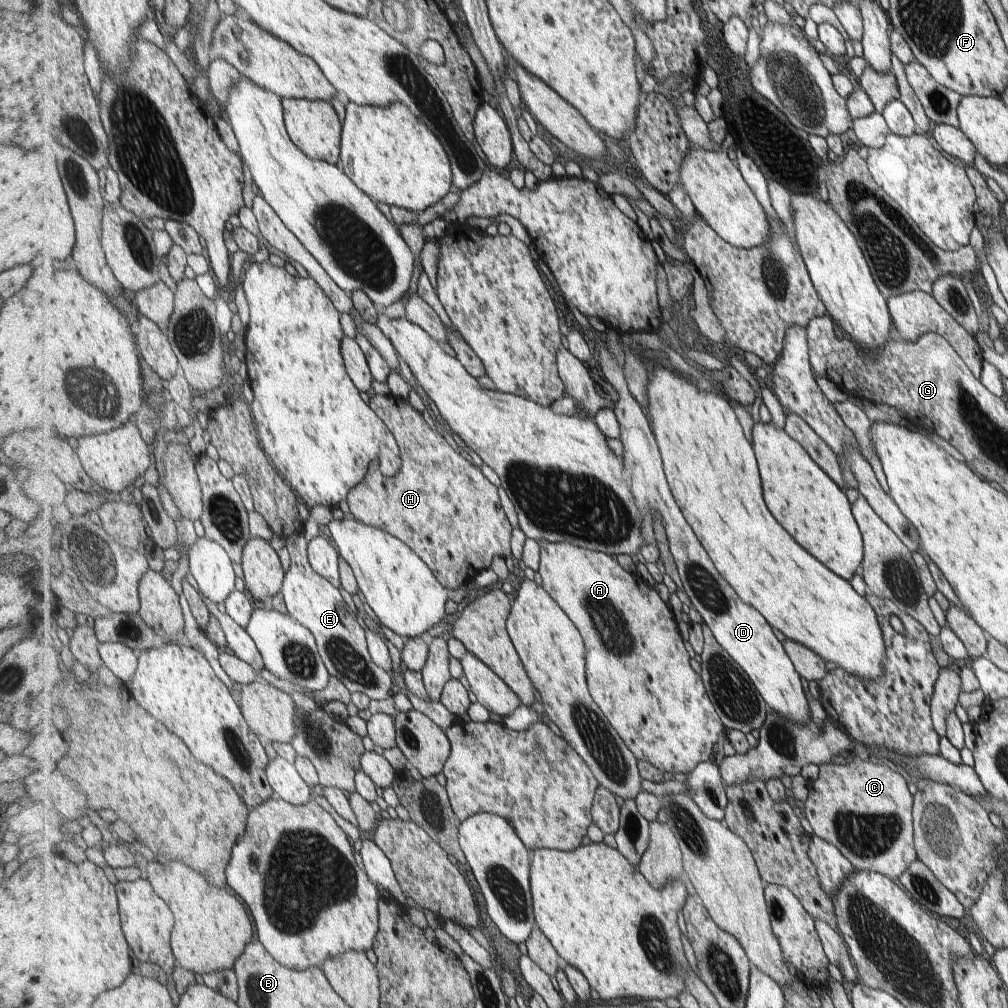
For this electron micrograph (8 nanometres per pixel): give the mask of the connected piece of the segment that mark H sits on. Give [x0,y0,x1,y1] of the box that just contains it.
[347,394,514,590]

